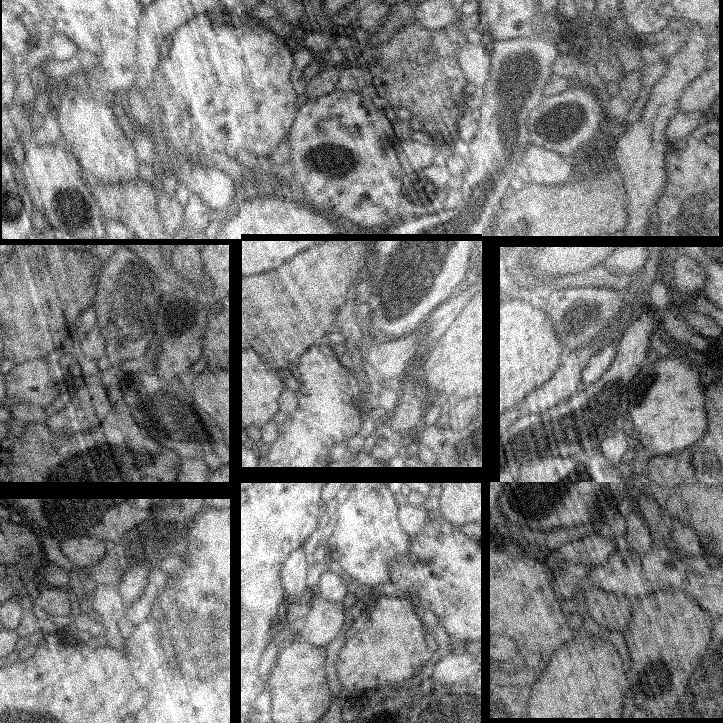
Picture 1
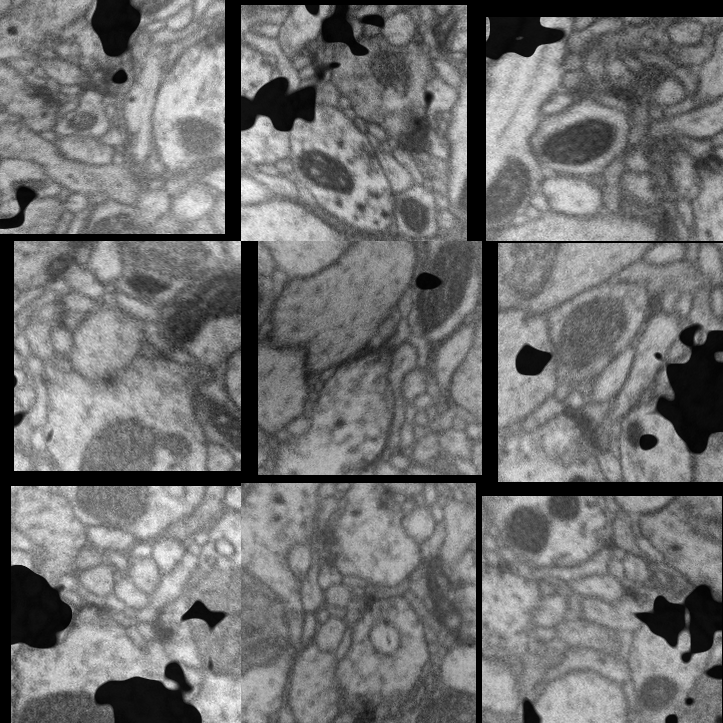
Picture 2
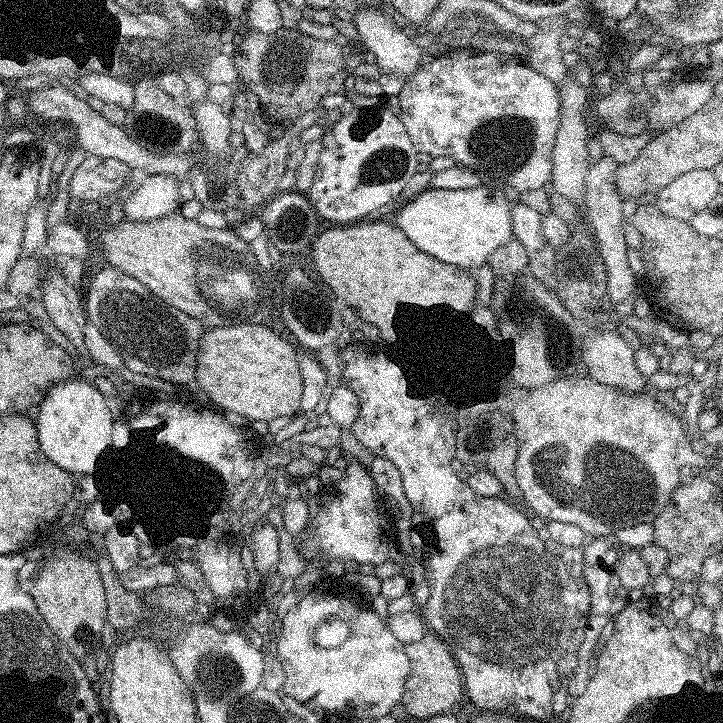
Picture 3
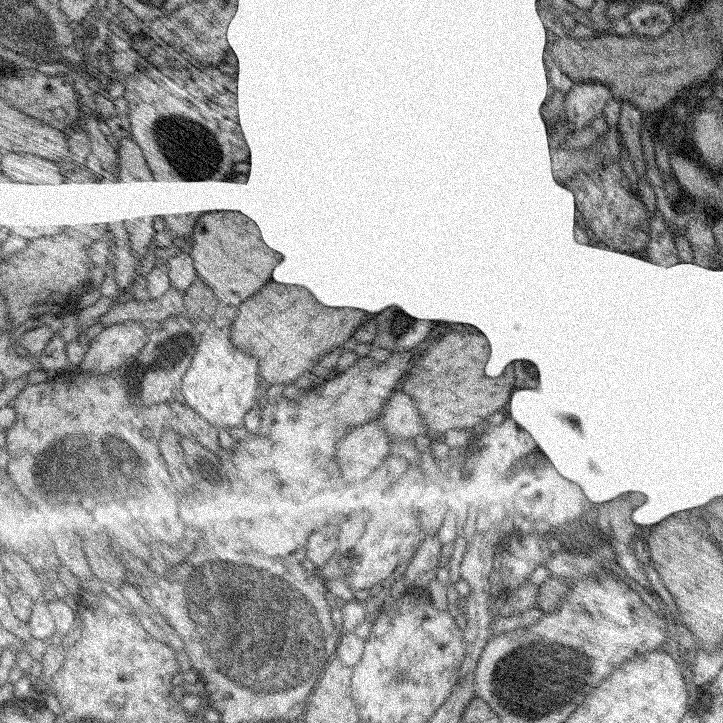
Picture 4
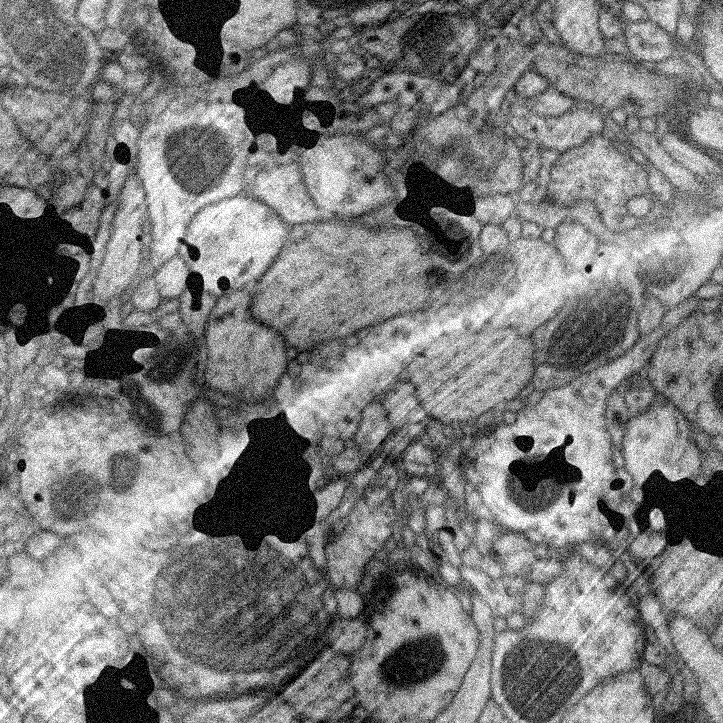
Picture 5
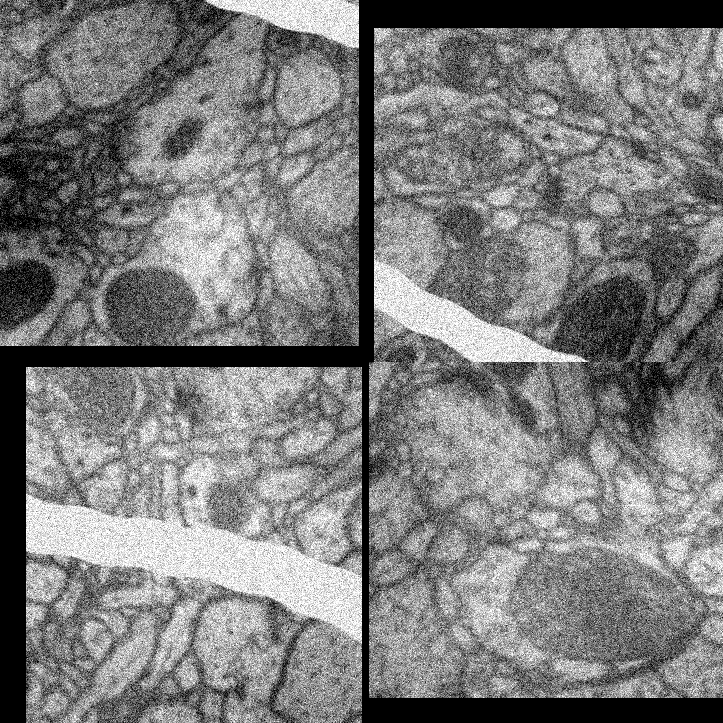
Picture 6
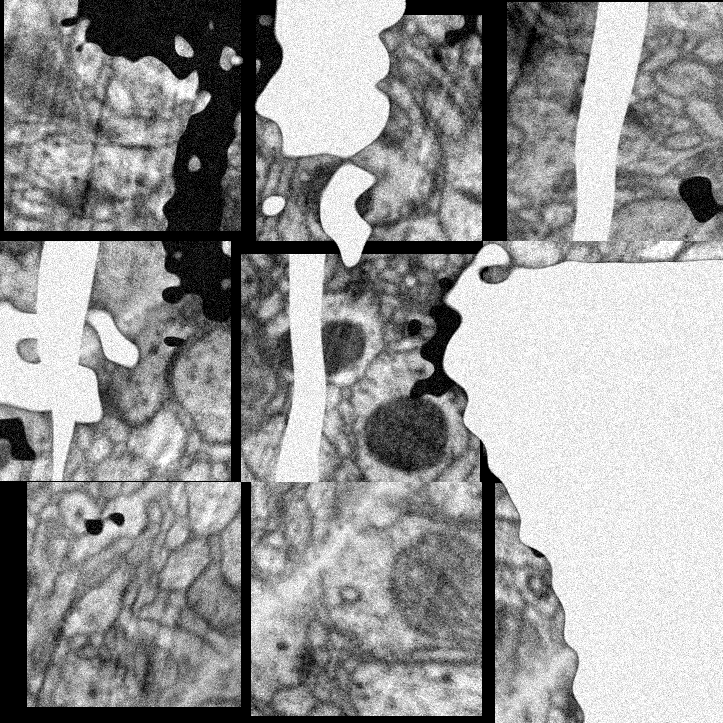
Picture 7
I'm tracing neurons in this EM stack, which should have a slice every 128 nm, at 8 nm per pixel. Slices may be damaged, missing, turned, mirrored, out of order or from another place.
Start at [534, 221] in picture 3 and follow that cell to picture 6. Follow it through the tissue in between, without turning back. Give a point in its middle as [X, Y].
[189, 674]

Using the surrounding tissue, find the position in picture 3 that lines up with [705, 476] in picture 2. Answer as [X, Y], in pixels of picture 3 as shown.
[24, 439]

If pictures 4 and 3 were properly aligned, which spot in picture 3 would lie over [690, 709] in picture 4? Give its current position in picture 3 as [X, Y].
[99, 702]

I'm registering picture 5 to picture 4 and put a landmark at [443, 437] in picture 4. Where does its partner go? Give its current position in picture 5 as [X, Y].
[445, 419]

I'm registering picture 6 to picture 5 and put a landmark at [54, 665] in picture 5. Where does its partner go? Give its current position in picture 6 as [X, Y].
[393, 684]

